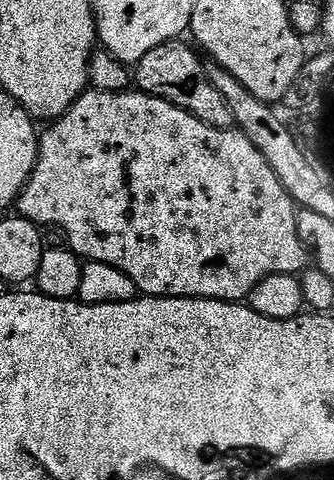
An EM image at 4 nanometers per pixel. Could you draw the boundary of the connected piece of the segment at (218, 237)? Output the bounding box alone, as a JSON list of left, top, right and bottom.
[18,89,310,303]

